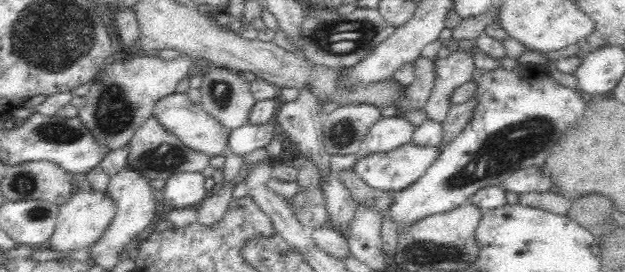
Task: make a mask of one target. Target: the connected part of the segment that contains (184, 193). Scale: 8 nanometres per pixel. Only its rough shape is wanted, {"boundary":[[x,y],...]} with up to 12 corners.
{"boundary":[[177,172],[162,190],[162,211],[196,208],[209,195],[200,172]]}

